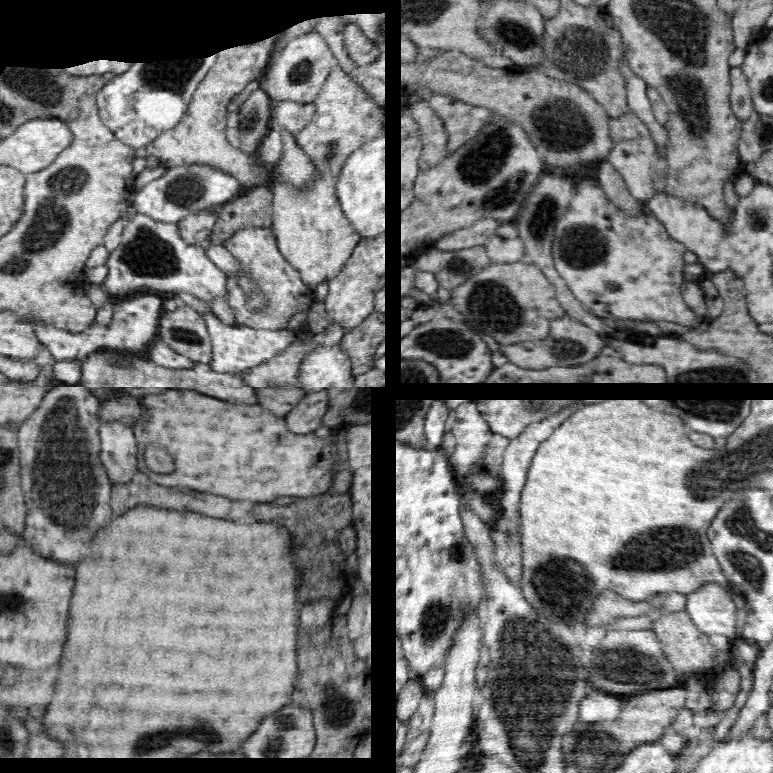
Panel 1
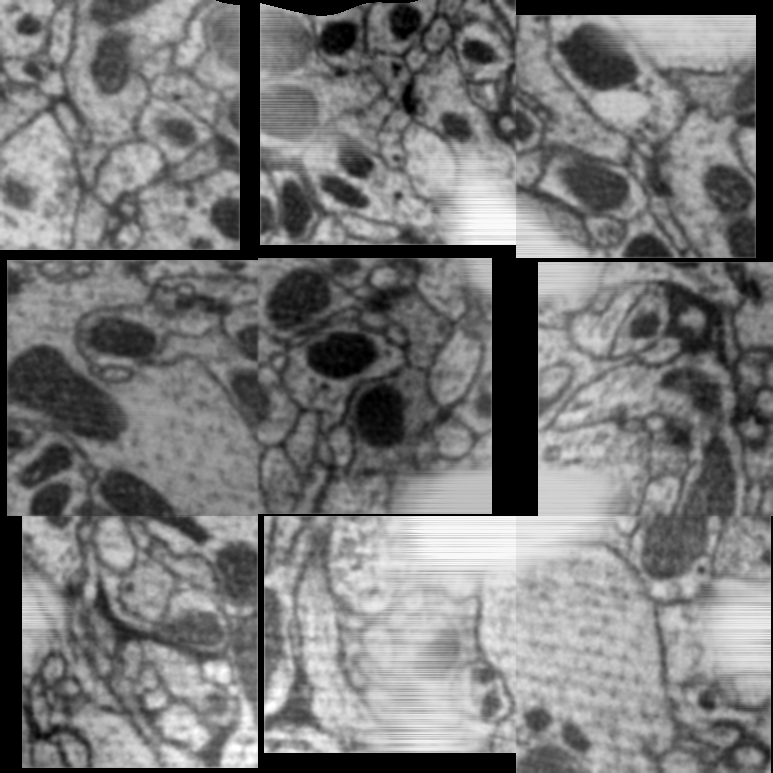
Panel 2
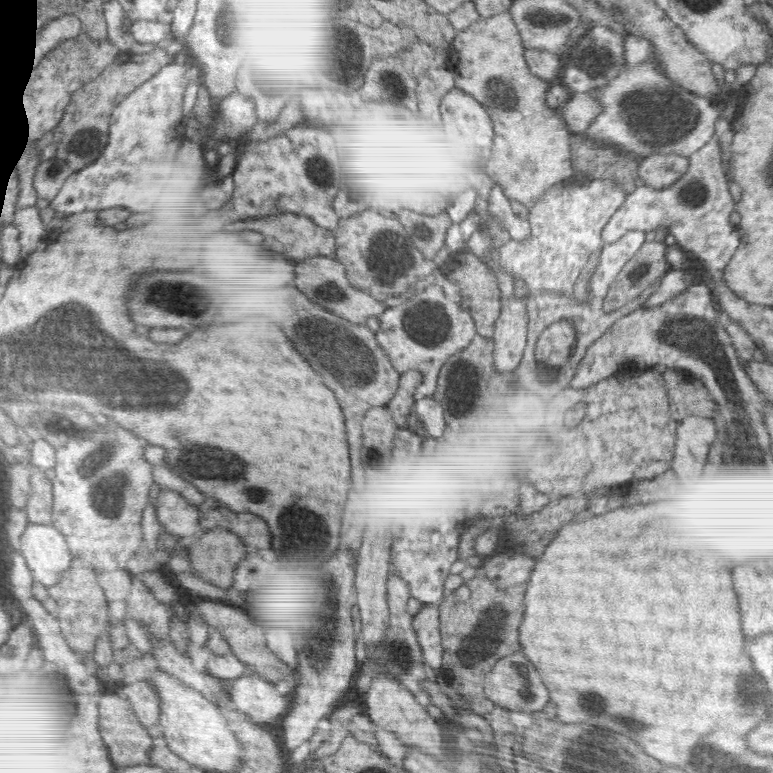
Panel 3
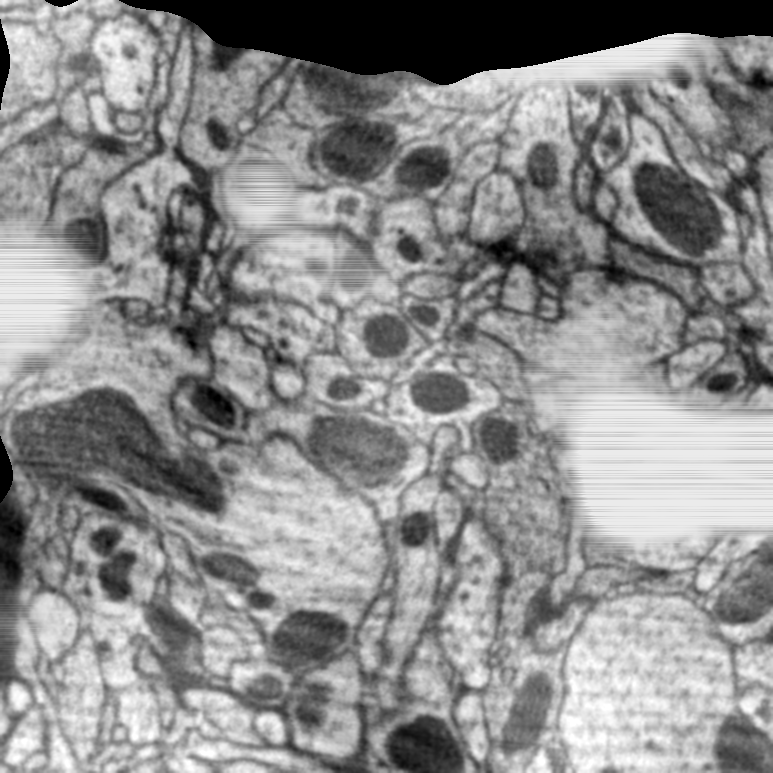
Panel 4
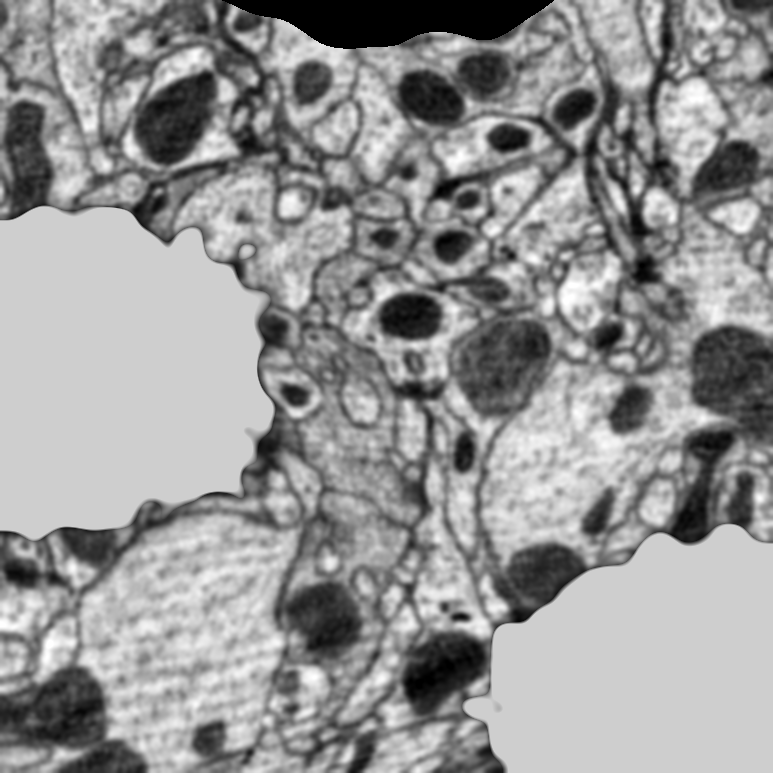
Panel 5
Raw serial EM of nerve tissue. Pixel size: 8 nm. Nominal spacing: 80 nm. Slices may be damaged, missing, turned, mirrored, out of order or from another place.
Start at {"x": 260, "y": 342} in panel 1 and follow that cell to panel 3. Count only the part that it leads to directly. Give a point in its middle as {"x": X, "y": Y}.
{"x": 612, "y": 259}

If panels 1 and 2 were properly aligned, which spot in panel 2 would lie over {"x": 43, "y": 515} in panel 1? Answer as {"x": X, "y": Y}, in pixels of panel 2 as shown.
{"x": 691, "y": 564}

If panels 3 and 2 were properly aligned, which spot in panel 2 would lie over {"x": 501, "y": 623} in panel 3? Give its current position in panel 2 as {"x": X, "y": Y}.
{"x": 462, "y": 630}

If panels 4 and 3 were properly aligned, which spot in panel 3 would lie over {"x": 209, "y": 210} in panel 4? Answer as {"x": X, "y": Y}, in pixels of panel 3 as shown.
{"x": 221, "y": 113}

